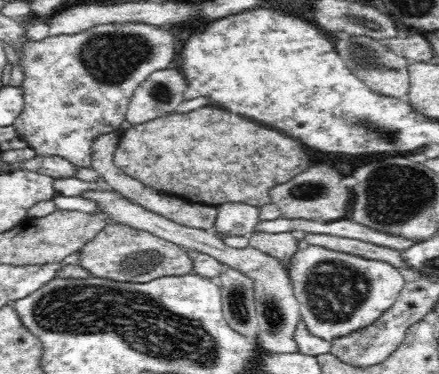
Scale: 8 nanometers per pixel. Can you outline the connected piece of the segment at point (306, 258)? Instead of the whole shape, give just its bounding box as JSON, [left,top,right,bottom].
[287,245,410,342]

